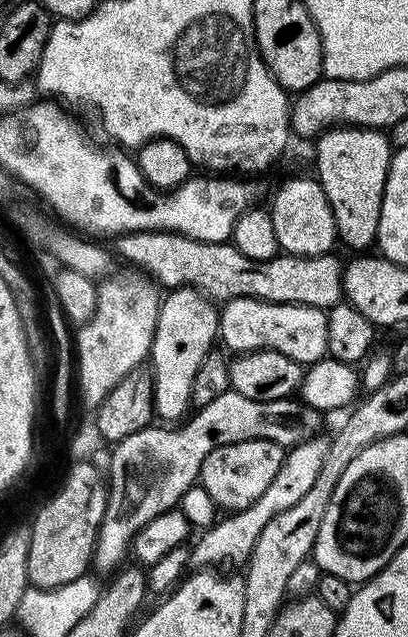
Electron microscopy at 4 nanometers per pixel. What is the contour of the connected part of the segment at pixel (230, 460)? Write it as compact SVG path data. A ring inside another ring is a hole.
M264 439L216 447L216 451L209 453L202 464L201 487L211 496L219 510L247 509L252 503L256 503L256 499L260 499L260 495L264 495L268 483L276 479L276 471L280 471L286 455L287 450L283 446Z

